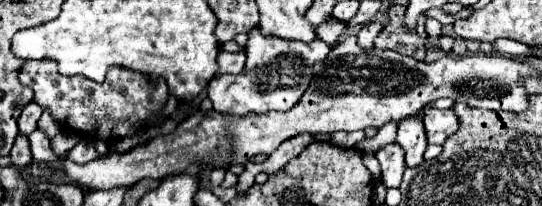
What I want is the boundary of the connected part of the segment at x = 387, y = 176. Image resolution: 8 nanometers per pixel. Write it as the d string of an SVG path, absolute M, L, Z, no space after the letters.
M396 143L386 145L376 153L376 159L382 165L382 185L386 189L390 187L400 187L402 175L404 175L404 151Z

